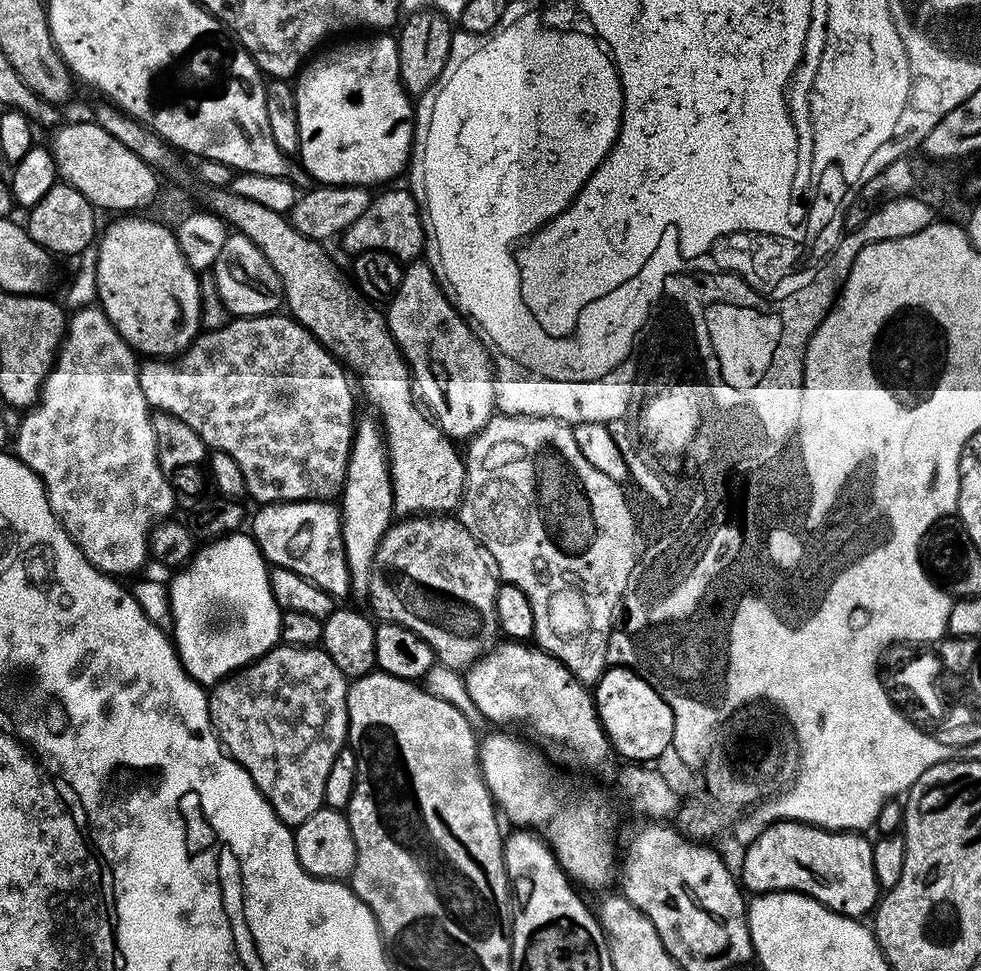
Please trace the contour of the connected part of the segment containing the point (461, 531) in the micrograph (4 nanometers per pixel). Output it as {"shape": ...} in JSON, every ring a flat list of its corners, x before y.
{"shape":[[448,514,412,515,407,518,397,519,386,530,382,542,378,542,378,550,372,559,372,577,368,587,367,603,372,604,373,610,380,615,379,619,381,621,389,624,401,624,410,630,414,630,414,634,421,636,432,647,439,663,446,665,447,668,464,670,475,664,481,656,485,656,485,654,492,651,498,637,501,635,498,614,496,613,496,589,499,576,500,571,494,562,494,554,490,554,490,550,486,550,486,546,482,546,482,542,478,542,478,538,474,538,474,534,470,534,470,530,466,530,466,526,460,523,459,519]]}

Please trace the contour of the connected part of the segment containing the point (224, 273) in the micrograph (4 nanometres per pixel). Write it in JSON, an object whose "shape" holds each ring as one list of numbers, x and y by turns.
{"shape":[[239,234,229,235,222,246,214,265,218,294,226,302,229,313,237,316,266,316,277,311,284,299,284,288,280,284,278,274,274,274,274,266,266,262,266,254,250,242,250,238]]}

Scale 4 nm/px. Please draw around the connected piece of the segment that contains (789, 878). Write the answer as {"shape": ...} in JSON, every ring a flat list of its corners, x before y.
{"shape":[[777,820,763,828,758,838,751,840,743,849,744,861,740,864,740,872,738,868,738,876,749,893,801,892,838,914,864,918,875,909,882,895,874,874,872,845,871,839,859,836,856,830,829,830,815,824,805,824,803,820]]}

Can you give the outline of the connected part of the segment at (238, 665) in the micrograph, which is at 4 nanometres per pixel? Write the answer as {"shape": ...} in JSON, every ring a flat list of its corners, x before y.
{"shape":[[233,534,205,543,192,559,173,575,168,584,168,597,172,607,170,636,174,641,176,655,180,657,180,665,197,684,215,686,233,672,239,672,248,664,253,664,281,643,282,609,276,605,276,599,270,590,269,571,269,565,251,535]]}

